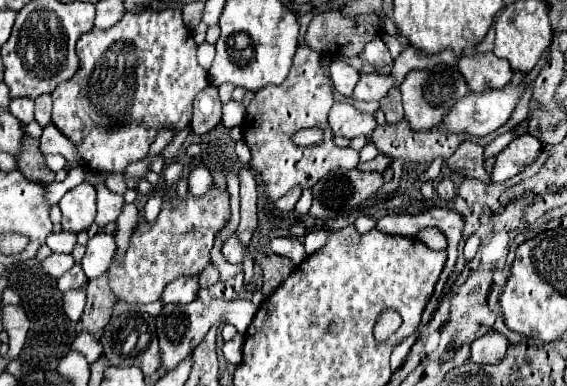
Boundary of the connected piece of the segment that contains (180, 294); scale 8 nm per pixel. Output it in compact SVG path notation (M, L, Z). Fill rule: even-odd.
M178 278L168 284L162 294L162 304L190 304L198 294L198 280Z

